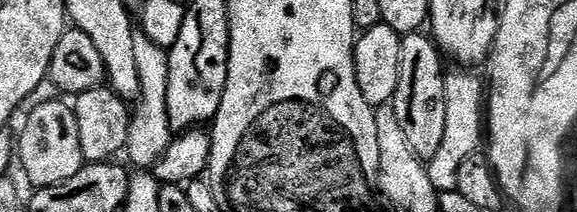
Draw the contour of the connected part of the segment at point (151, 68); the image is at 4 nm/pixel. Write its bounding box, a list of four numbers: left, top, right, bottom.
[125,35,172,166]

